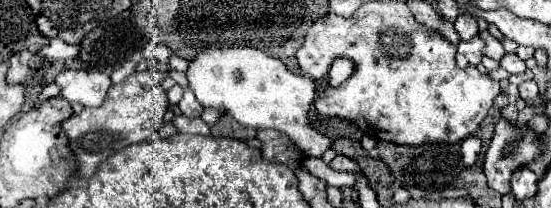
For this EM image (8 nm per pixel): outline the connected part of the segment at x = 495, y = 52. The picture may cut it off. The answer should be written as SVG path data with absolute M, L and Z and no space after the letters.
M481 31L479 33L479 37L485 41L485 49L483 49L483 53L487 55L487 57L491 57L491 59L495 59L497 63L503 59L503 55L505 55L505 49L503 49L503 45L495 39L495 37L491 37L489 35L489 31Z

